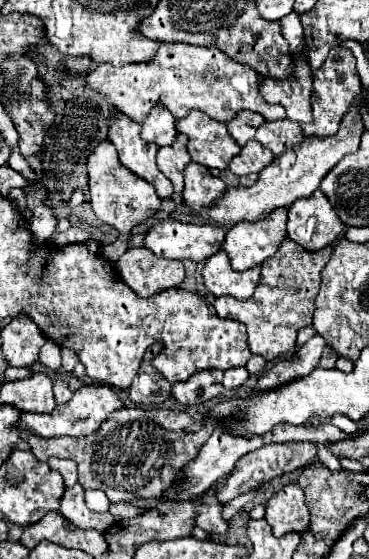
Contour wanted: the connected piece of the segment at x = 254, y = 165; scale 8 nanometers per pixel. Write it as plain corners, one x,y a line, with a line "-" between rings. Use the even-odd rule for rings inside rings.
248,141
242,151
228,163
228,169
242,177
242,175
248,175
248,173
260,173
264,167
268,167
272,163
274,155
272,151
268,151
266,147
262,147
258,141

